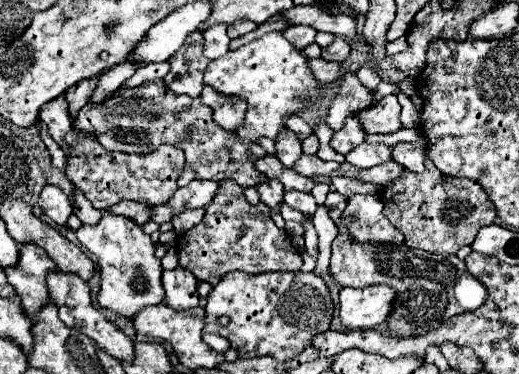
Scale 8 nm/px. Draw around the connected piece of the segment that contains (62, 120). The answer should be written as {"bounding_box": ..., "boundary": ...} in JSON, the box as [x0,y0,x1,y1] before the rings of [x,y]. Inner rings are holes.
{"bounding_box":[40,95,72,155],"boundary":[[[60,95],[60,99],[52,99],[52,103],[46,103],[40,109],[40,119],[48,125],[50,137],[54,141],[58,141],[60,147],[64,149],[64,153],[68,155],[70,147],[64,143],[64,137],[72,129],[72,119],[68,115],[68,103],[66,103],[64,95]]]}

